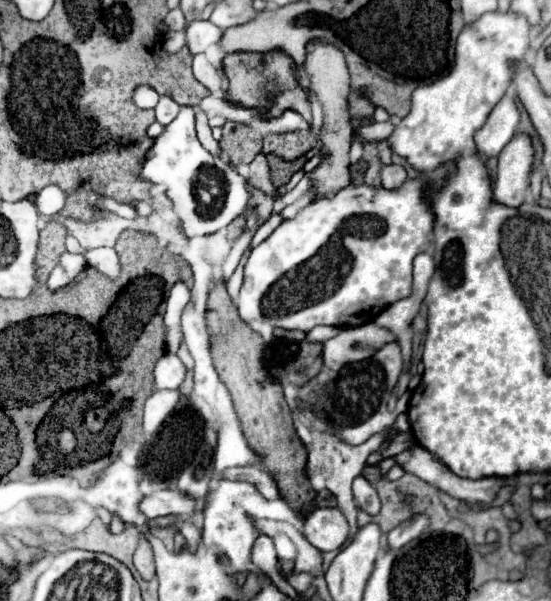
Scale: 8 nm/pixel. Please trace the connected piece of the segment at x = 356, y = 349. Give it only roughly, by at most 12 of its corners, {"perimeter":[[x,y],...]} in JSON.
{"perimeter":[[374,322],[322,344],[326,368],[370,358],[396,336]]}

